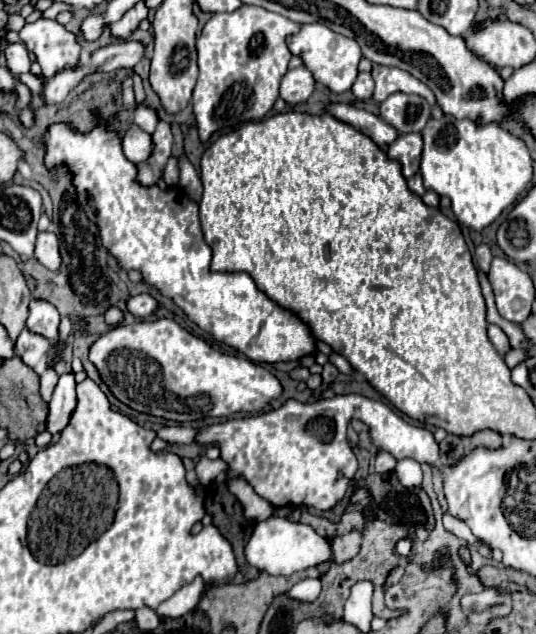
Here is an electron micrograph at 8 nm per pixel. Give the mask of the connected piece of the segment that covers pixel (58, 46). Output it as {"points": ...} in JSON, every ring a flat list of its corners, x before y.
{"points":[[39,18,33,24,25,24,19,30,19,38,25,48,37,56,45,76,53,76,65,68,75,68,79,62,81,44,57,20]]}

